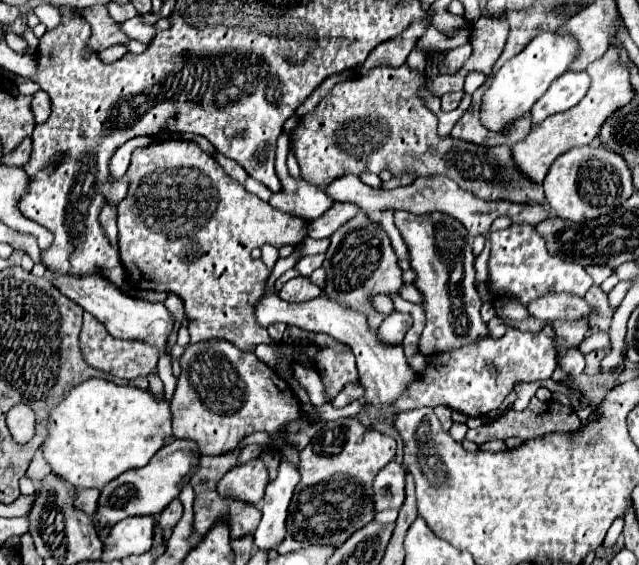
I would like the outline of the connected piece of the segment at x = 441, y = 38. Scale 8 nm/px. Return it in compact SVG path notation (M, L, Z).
M429 26L427 32L423 34L423 38L417 42L417 48L421 48L421 50L439 50L439 52L451 50L451 48L457 48L457 46L461 46L461 44L467 44L467 42L469 42L469 32L471 32L471 30L469 30L469 26L467 26L465 30L457 32L455 38L447 38L445 34L441 34L441 32L437 32L433 26Z

